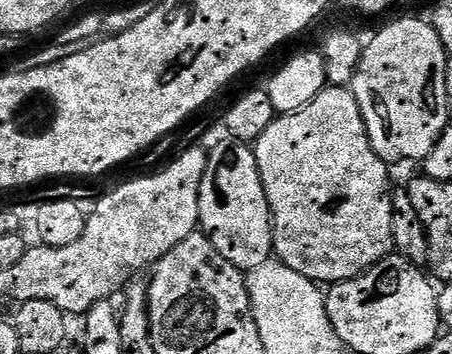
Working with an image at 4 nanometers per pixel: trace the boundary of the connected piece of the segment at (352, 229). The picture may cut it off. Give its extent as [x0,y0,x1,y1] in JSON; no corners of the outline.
[253,84,394,284]

